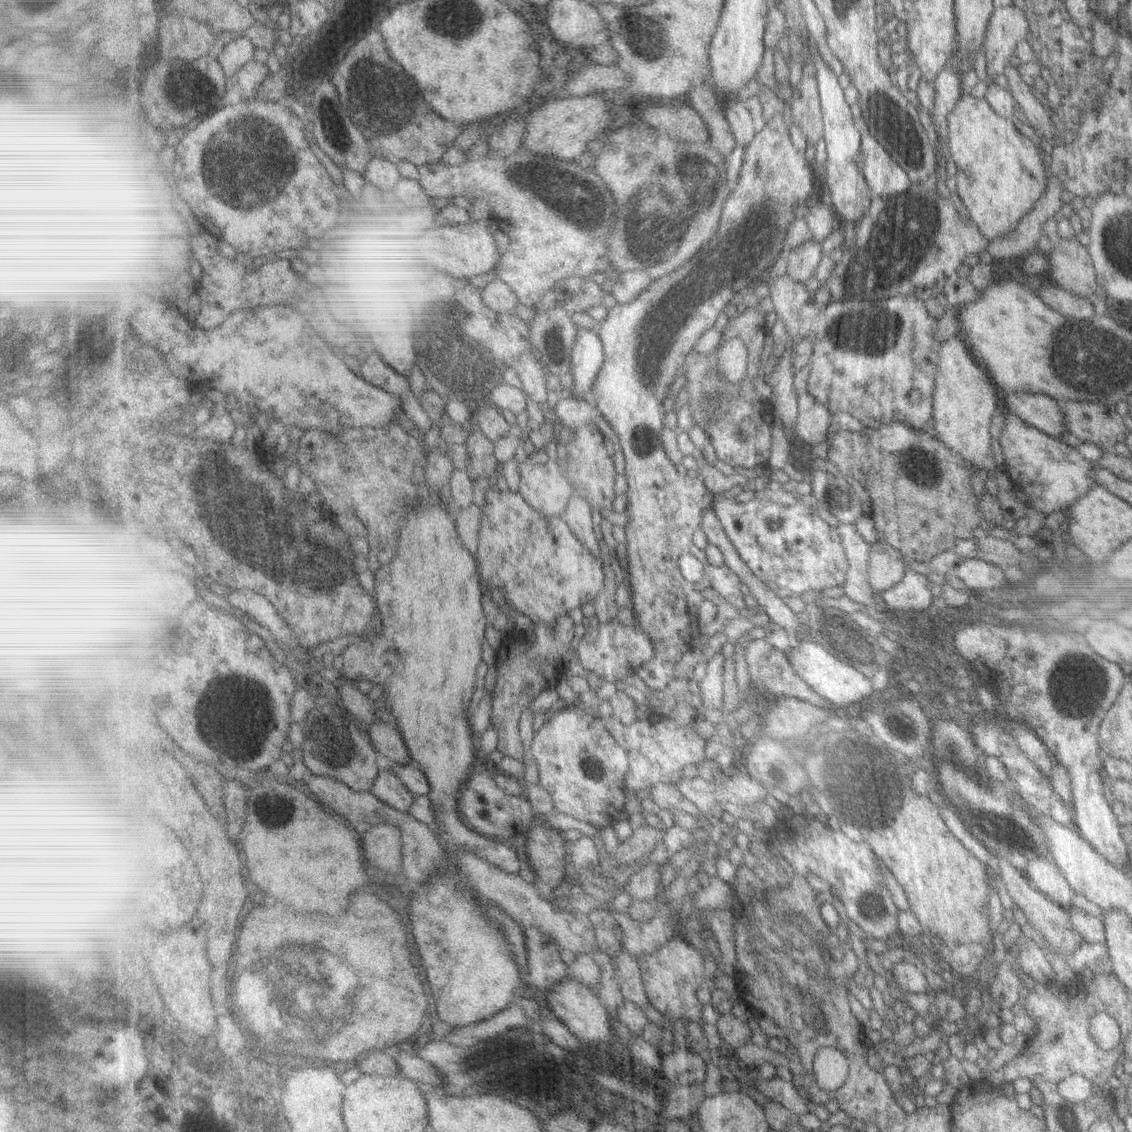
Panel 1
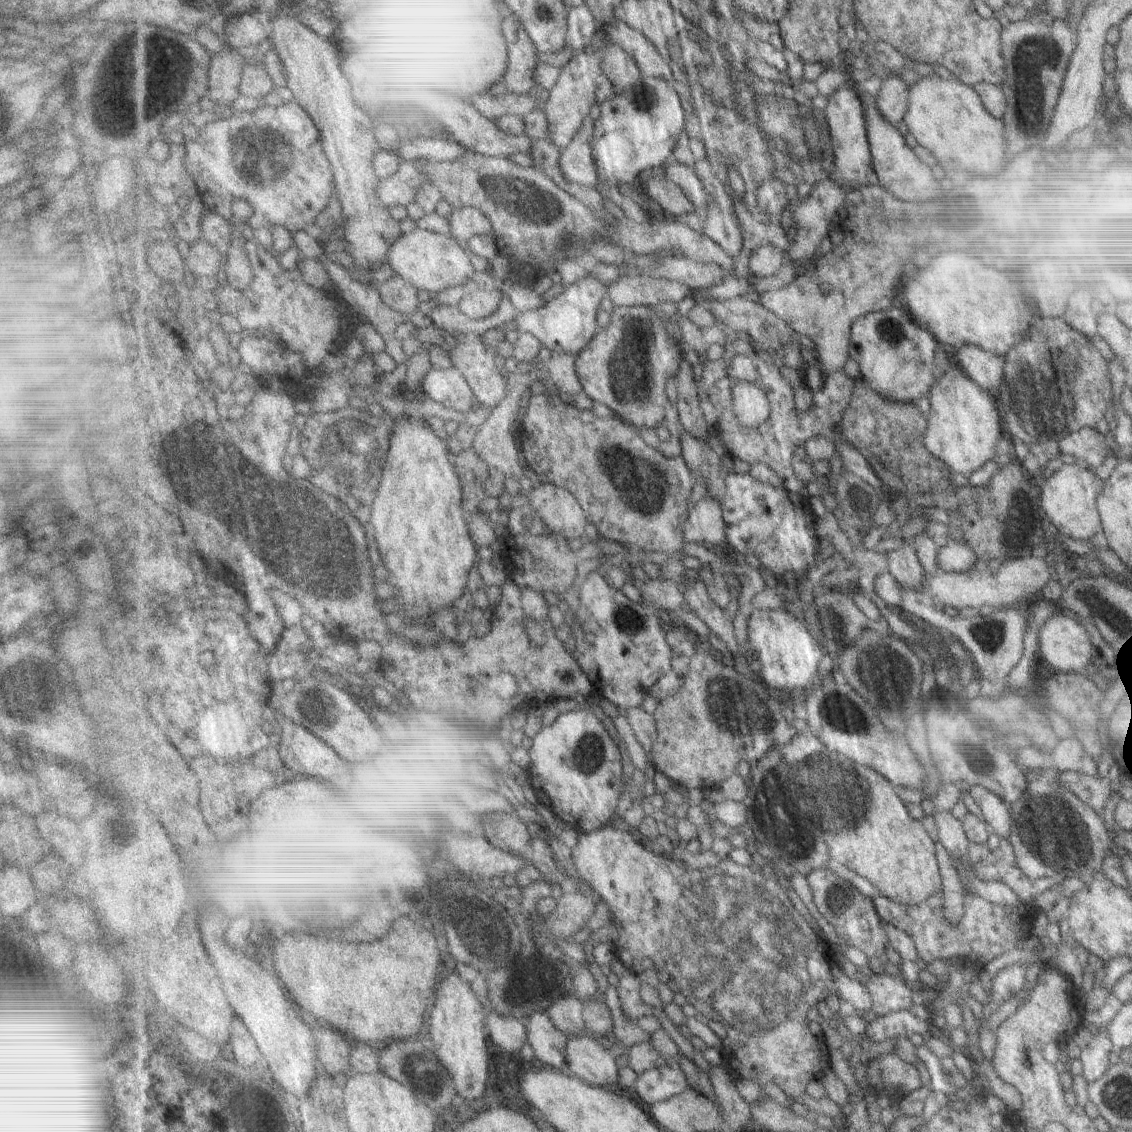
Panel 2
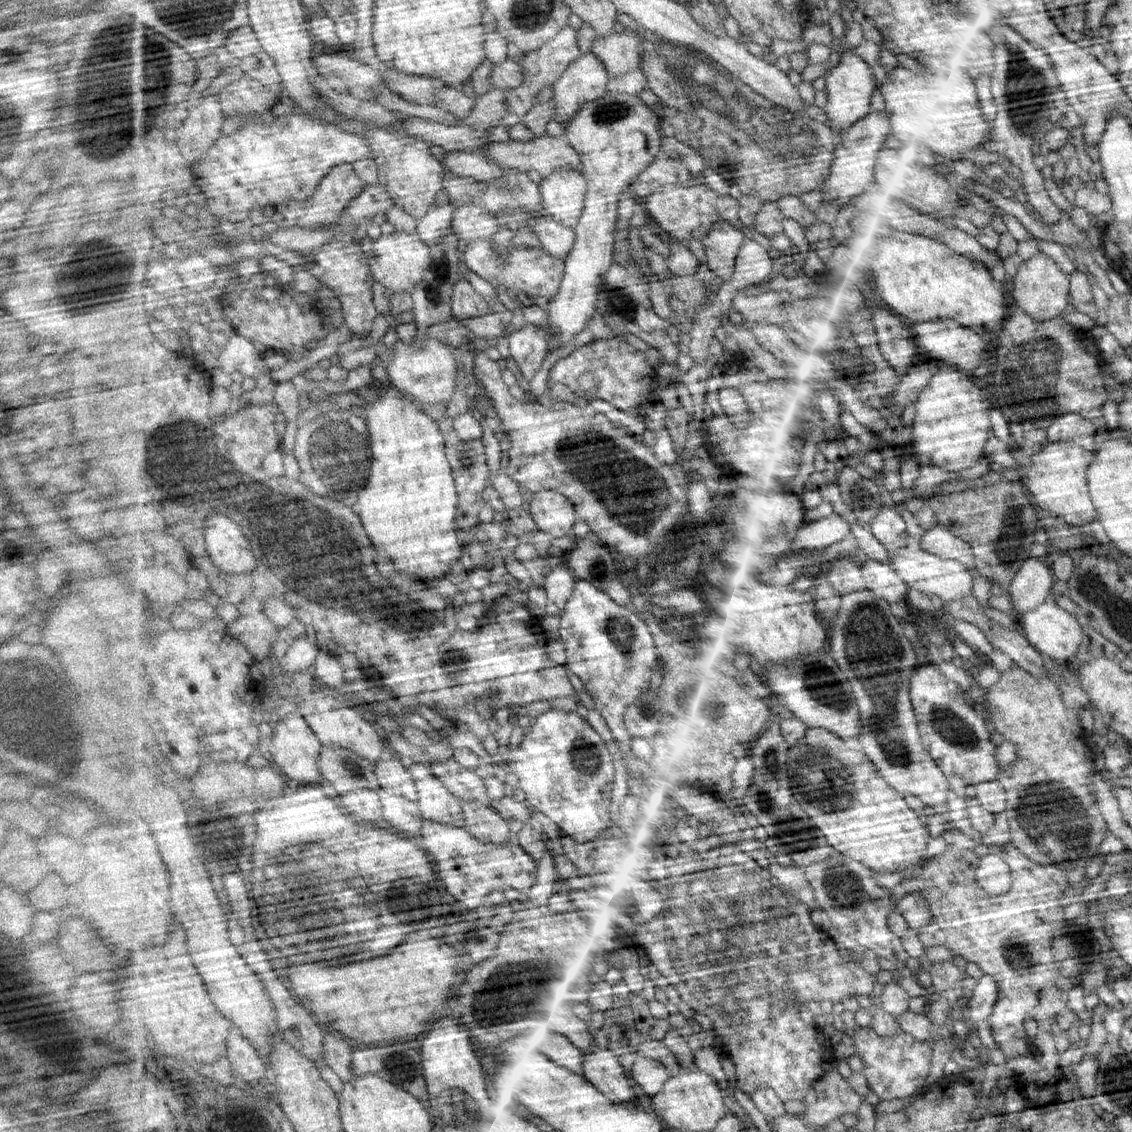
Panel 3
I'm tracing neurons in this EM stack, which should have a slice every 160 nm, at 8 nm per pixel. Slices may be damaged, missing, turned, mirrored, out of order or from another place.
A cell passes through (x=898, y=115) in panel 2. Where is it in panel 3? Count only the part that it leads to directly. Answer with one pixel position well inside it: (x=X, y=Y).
(x=853, y=168)

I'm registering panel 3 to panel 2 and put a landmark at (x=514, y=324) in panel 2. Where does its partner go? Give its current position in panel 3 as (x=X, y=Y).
(x=511, y=332)

